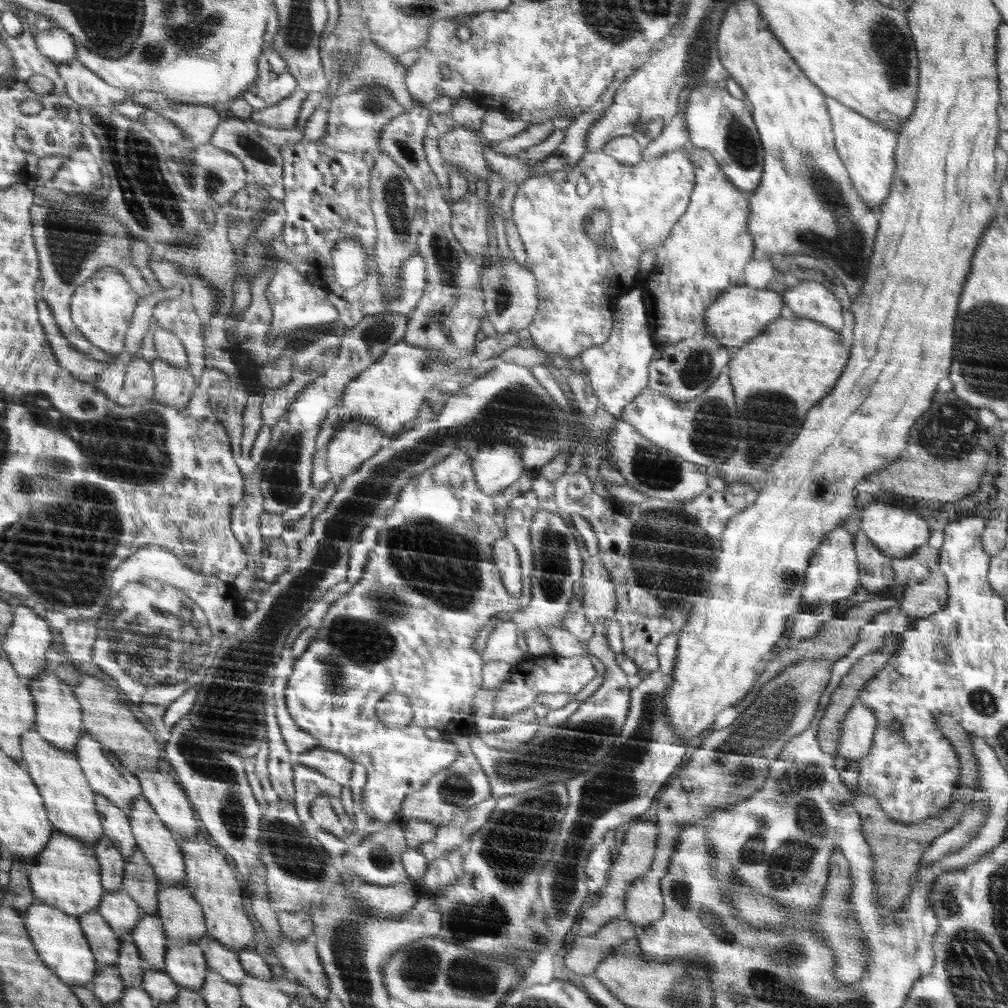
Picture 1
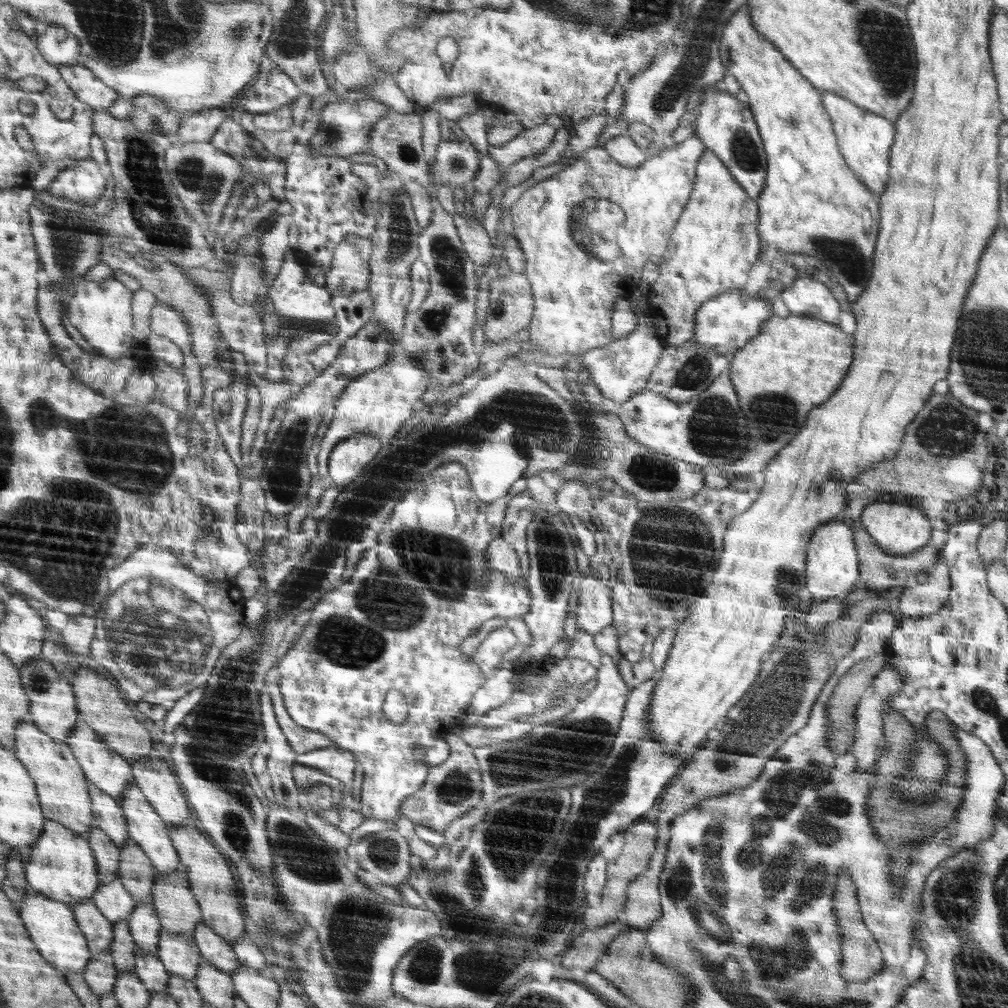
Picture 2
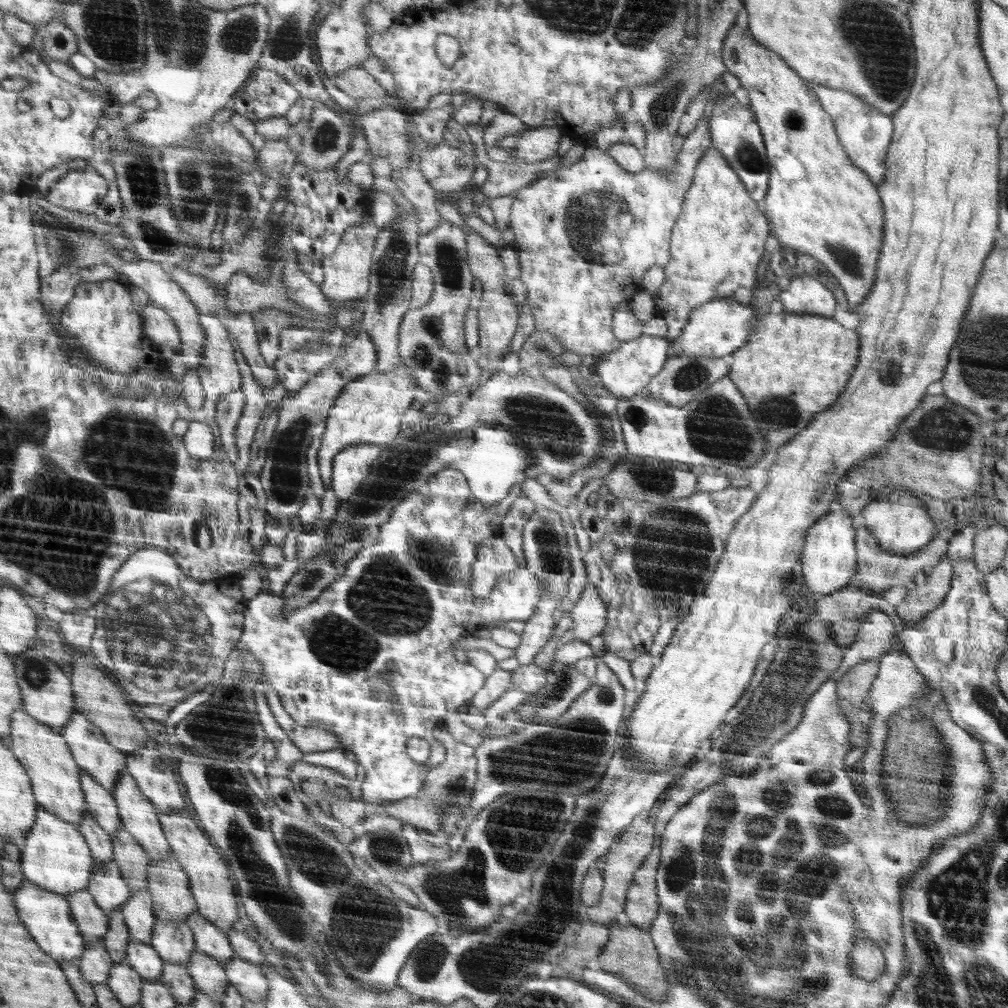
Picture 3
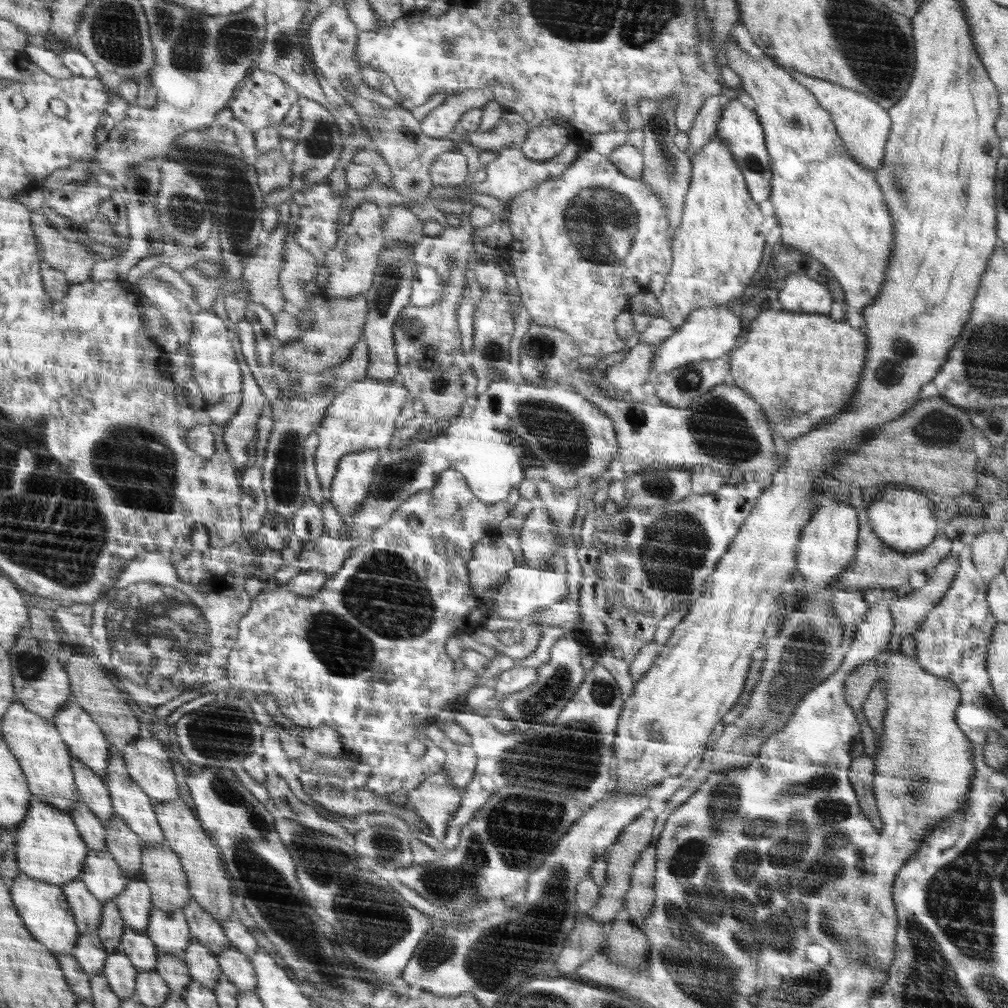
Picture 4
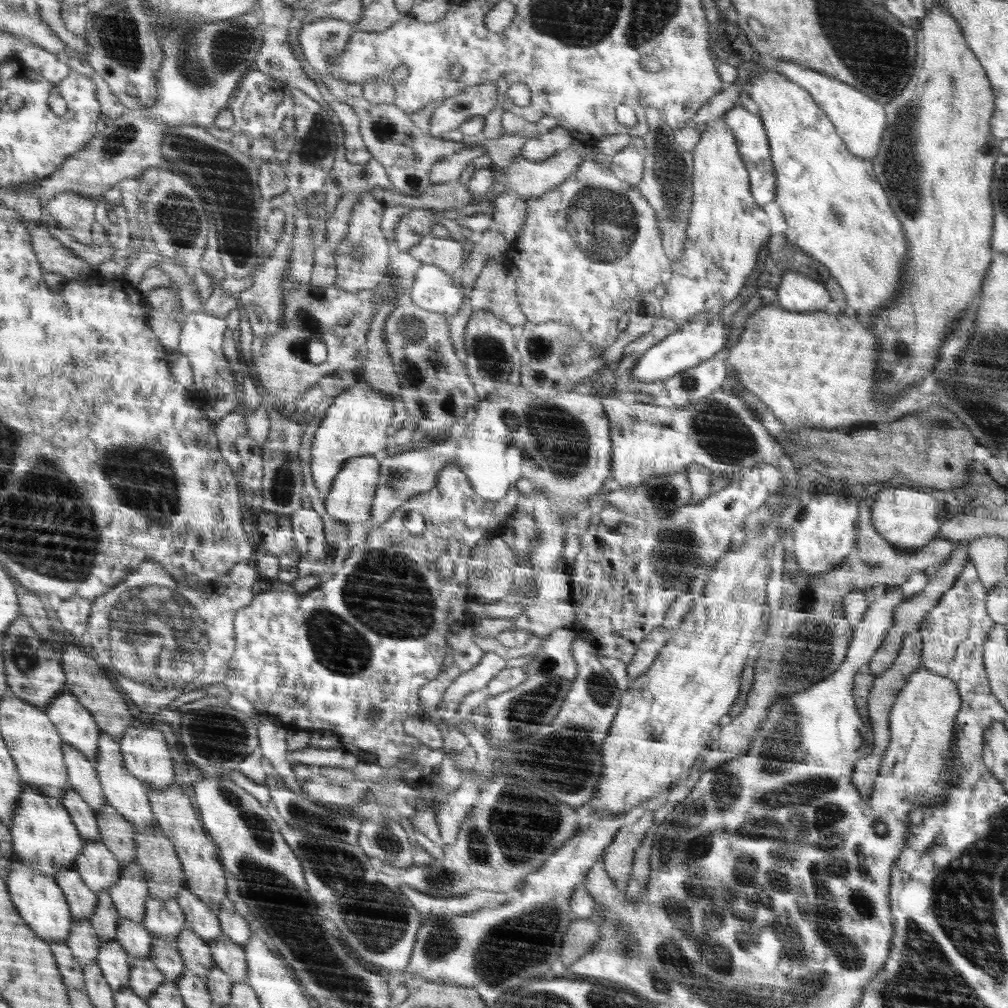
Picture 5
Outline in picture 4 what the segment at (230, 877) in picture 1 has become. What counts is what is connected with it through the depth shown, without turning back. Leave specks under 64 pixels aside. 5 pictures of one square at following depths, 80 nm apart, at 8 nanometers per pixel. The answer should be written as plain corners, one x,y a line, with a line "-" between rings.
172,799
166,802
154,802
155,813
159,825
163,829
163,837
170,847
182,860
189,883
189,892
192,899
198,903
202,910
206,910
214,920
222,922
232,916
232,892
230,880
226,878
224,864
220,860
218,847
204,834
206,829
200,828
194,812
182,802
182,799

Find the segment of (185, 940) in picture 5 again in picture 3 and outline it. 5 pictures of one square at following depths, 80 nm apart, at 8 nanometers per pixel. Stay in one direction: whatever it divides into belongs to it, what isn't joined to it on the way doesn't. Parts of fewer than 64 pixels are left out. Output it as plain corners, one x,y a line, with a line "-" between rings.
196,947
187,962
187,971
198,990
221,1002
229,984
222,964

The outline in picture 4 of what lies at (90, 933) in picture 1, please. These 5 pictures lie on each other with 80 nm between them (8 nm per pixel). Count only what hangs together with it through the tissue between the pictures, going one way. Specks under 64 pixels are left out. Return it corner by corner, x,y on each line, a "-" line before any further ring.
74,879
62,887
79,932
96,931
102,920
103,904
96,900
84,881

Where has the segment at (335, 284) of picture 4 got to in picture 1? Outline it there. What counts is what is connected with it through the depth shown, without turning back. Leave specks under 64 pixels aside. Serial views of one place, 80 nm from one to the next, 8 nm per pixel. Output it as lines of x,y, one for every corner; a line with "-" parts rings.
349,238
336,243
331,259
334,261
337,289
358,286
366,278
367,252
360,241

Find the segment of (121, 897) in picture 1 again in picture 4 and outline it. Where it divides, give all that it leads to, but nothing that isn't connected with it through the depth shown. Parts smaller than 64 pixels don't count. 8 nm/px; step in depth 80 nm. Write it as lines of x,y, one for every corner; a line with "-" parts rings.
89,850
87,857
84,859
81,878
84,885
102,904
106,902
115,902
116,898
126,892
128,886
128,877
122,874
118,863
108,851

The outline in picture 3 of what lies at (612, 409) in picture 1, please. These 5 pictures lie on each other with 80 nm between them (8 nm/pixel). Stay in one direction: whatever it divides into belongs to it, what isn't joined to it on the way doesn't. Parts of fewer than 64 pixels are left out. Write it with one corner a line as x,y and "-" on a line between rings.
643,334
634,340
621,341
621,345
613,352
592,358
594,376
604,383
606,390
614,395
615,402
636,395
638,390
645,391
650,379
663,367
667,360
670,342
660,336

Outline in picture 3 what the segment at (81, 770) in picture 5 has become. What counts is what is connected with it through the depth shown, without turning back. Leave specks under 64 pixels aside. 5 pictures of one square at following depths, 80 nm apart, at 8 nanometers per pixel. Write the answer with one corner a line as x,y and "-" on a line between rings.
84,772
80,775
80,786
84,792
86,814
113,836
122,823
113,794

